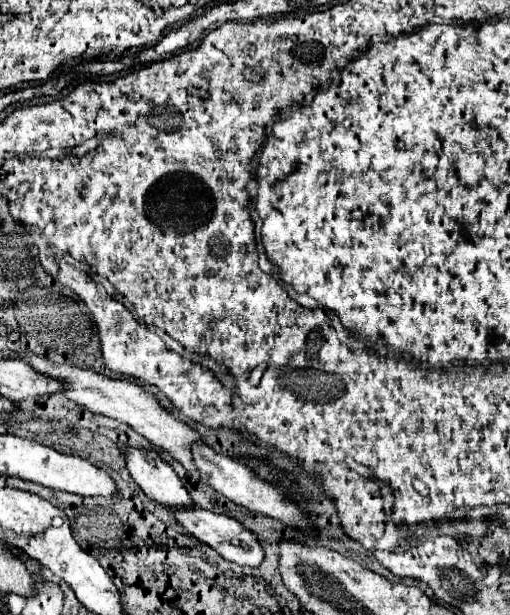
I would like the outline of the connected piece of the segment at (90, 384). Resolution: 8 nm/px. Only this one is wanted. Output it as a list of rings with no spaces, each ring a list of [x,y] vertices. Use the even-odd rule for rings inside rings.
[[[26,352],[24,360],[40,374],[54,378],[58,382],[64,382],[64,396],[80,406],[84,406],[86,410],[94,412],[94,414],[104,414],[110,416],[114,420],[120,420],[128,426],[132,426],[138,434],[142,434],[144,438],[148,438],[154,446],[160,446],[162,450],[170,452],[172,458],[176,458],[190,474],[194,474],[194,468],[190,468],[190,452],[186,452],[186,444],[190,444],[190,440],[202,440],[198,436],[196,430],[192,430],[188,424],[176,420],[170,412],[166,412],[158,400],[152,394],[146,394],[140,386],[136,386],[134,382],[128,380],[114,380],[110,376],[98,374],[94,370],[82,370],[76,366],[68,366],[68,364],[56,364],[50,362],[46,358],[36,356],[34,352]]]

